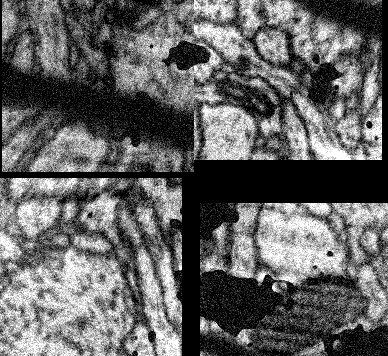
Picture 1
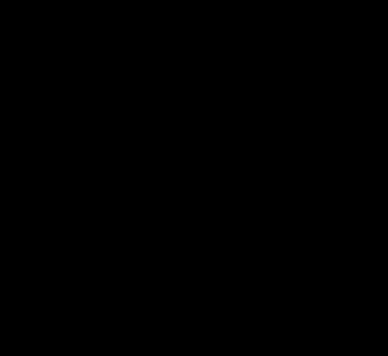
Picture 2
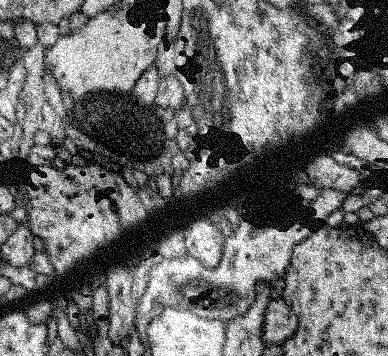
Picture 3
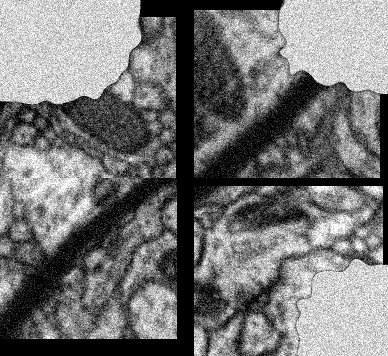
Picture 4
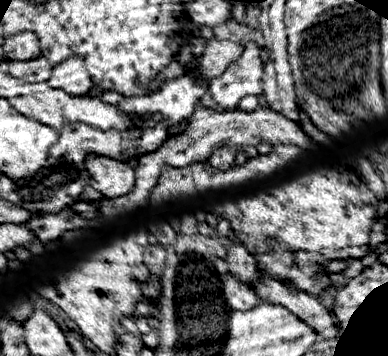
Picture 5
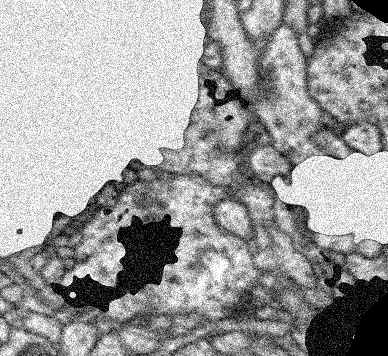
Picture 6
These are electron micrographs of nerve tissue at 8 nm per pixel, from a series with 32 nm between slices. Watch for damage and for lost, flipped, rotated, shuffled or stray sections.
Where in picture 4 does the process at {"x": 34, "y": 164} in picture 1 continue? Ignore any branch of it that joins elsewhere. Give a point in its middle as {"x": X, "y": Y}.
{"x": 330, "y": 192}

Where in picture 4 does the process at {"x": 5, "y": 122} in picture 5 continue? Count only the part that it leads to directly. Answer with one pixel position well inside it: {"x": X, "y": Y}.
{"x": 166, "y": 324}

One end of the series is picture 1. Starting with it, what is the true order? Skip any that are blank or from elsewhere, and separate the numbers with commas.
1, 5, 6, 3, 4

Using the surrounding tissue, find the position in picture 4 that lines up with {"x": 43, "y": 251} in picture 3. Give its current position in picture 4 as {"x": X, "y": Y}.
{"x": 24, "y": 217}

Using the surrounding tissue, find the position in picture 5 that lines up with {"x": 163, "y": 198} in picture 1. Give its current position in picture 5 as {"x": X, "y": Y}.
{"x": 156, "y": 160}

